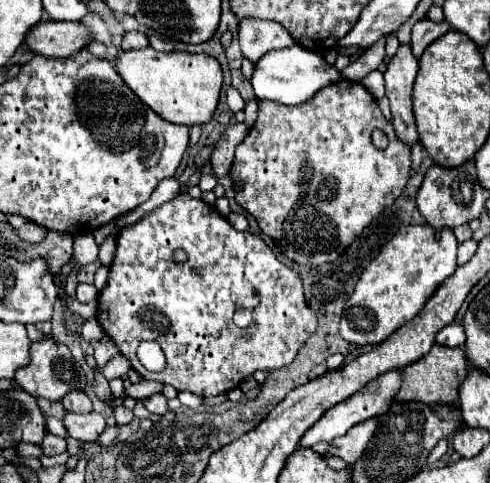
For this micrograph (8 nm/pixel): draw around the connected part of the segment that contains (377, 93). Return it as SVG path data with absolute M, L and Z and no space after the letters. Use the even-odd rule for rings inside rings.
M374 70L363 79L362 84L376 98L385 96L385 81L383 74L379 70Z

